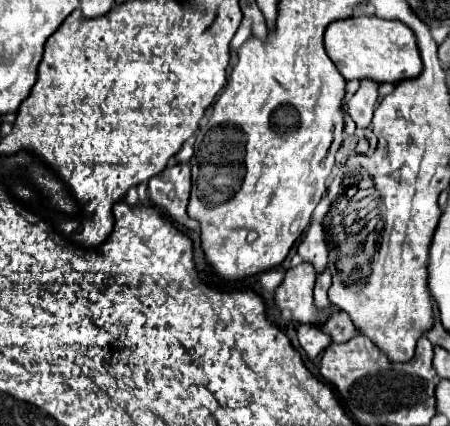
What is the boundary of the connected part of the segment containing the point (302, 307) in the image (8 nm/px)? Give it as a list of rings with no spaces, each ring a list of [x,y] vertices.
[[[301,263],[297,267],[291,267],[285,273],[283,283],[275,291],[275,303],[279,309],[289,309],[293,313],[293,319],[299,323],[325,323],[331,313],[341,311],[335,305],[331,305],[325,311],[319,311],[313,303],[313,285],[315,285],[315,269],[311,263]]]

